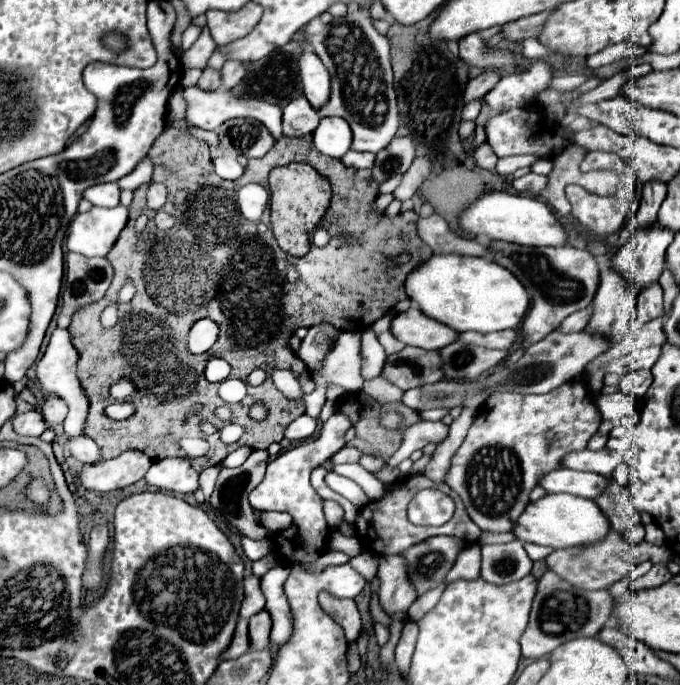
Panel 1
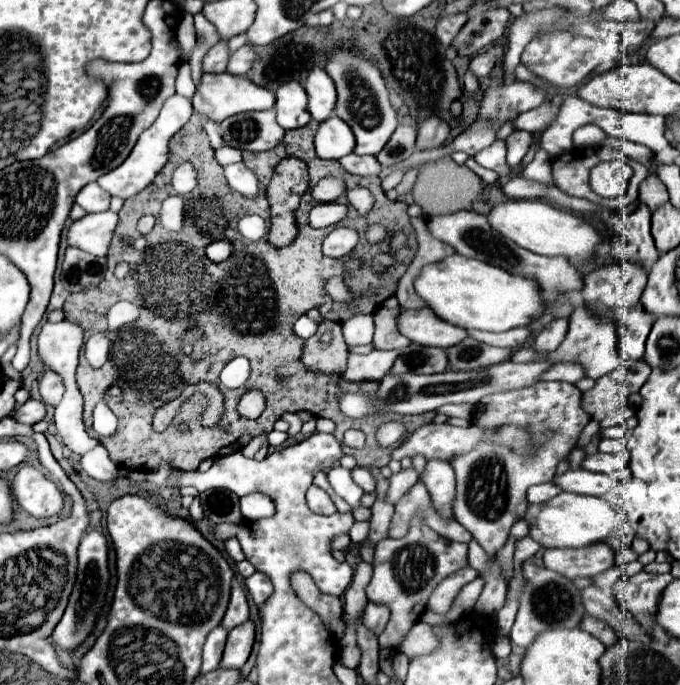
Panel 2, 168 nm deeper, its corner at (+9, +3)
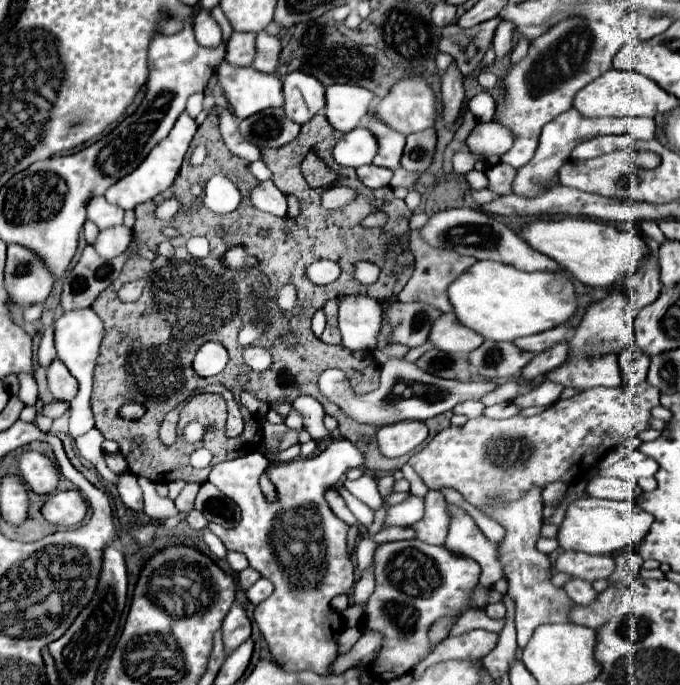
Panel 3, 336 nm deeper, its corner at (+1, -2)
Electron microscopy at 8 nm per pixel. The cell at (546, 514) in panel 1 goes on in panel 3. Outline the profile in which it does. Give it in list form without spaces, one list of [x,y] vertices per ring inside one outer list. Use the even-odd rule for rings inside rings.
[[[577,498],[567,510],[559,526],[557,540],[563,550],[587,552],[587,554],[613,554],[623,550],[635,550],[641,538],[649,532],[653,516],[637,506],[637,502],[617,502],[617,500],[597,500],[597,498]]]

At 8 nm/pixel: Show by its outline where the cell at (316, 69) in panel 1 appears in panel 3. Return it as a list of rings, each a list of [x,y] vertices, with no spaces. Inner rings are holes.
[[[327,86],[325,88],[325,116],[329,124],[339,132],[349,132],[355,126],[359,126],[359,120],[367,114],[369,104],[373,100],[373,94],[361,86]]]

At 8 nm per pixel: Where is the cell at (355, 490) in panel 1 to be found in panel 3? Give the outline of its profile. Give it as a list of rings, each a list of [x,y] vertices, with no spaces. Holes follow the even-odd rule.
[[[363,474],[361,478],[357,480],[345,480],[345,488],[355,496],[359,498],[363,504],[371,506],[373,512],[377,512],[381,506],[383,506],[383,498],[377,490],[377,482],[373,476],[369,474]]]

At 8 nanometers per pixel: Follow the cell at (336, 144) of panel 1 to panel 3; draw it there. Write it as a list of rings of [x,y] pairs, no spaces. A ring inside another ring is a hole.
[[[355,128],[343,134],[333,146],[333,158],[341,166],[363,166],[373,160],[377,154],[377,140],[365,128]]]

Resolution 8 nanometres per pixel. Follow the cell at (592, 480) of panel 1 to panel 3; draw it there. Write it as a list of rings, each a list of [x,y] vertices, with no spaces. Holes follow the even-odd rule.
[[[593,476],[587,482],[585,488],[587,496],[593,498],[607,498],[607,500],[637,500],[637,496],[643,492],[637,482],[625,482],[619,478],[605,478],[605,476]]]

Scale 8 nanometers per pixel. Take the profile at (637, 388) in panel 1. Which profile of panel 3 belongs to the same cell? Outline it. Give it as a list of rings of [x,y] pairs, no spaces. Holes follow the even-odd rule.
[[[647,380],[637,386],[589,388],[573,398],[555,402],[531,418],[513,416],[507,420],[491,420],[479,416],[465,426],[449,426],[433,436],[421,452],[415,452],[409,464],[427,488],[439,490],[451,486],[473,506],[483,506],[495,496],[501,500],[517,500],[533,486],[545,488],[555,480],[567,484],[577,482],[577,462],[579,476],[585,476],[609,450],[645,430],[651,418],[649,410],[657,404],[659,390],[649,386]]]

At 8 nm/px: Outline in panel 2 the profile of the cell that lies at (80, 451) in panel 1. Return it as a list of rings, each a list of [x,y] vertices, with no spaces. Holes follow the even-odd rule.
[[[99,445],[97,449],[85,453],[81,457],[81,465],[87,471],[87,475],[91,475],[97,481],[117,481],[119,475],[119,465],[115,465],[109,459],[109,453],[103,445]]]

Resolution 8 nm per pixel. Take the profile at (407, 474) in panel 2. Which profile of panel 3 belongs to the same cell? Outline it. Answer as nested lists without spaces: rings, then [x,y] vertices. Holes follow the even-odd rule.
[[[411,494],[401,504],[387,508],[383,528],[387,528],[387,526],[411,526],[417,520],[421,520],[421,516],[423,516],[423,498]]]

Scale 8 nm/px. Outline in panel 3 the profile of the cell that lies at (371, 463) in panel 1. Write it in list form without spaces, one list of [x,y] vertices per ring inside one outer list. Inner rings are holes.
[[[373,564],[365,570],[365,574],[359,578],[359,582],[355,584],[355,592],[353,598],[357,604],[365,604],[369,600],[369,596],[375,590],[375,582],[373,582]]]

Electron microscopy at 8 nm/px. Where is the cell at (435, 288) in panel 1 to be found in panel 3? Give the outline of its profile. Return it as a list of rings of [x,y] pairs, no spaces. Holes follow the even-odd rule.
[[[491,260],[475,262],[465,270],[465,274],[449,284],[447,296],[457,320],[485,340],[515,340],[519,336],[539,334],[569,320],[577,308],[573,284],[561,272],[521,272]]]

